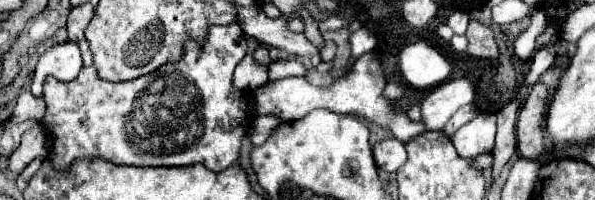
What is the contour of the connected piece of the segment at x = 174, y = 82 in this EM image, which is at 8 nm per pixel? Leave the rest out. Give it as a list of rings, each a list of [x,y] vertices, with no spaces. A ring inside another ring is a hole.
[[[232,22],[232,24],[224,24],[224,26],[210,26],[210,32],[206,34],[206,42],[204,44],[186,44],[184,46],[184,56],[176,62],[168,62],[164,64],[162,68],[158,68],[156,72],[152,74],[146,74],[138,80],[130,80],[130,82],[106,82],[106,80],[98,80],[94,68],[82,68],[78,78],[72,80],[72,82],[58,82],[54,78],[46,78],[46,84],[44,84],[44,98],[46,98],[46,116],[42,120],[44,128],[48,130],[50,138],[52,138],[52,152],[50,152],[50,160],[54,162],[56,168],[60,170],[66,170],[74,158],[92,158],[92,156],[100,156],[100,158],[106,158],[110,160],[112,164],[128,164],[128,166],[190,166],[190,164],[204,164],[208,170],[212,172],[222,172],[224,168],[232,166],[236,160],[238,160],[238,154],[240,154],[240,142],[242,138],[246,136],[248,132],[248,126],[250,126],[250,114],[246,112],[246,96],[244,92],[236,90],[234,84],[232,84],[232,72],[236,68],[236,64],[246,56],[246,38],[244,38],[244,32],[240,28],[238,22]],[[162,80],[164,82],[164,88],[152,88],[154,82]]]

